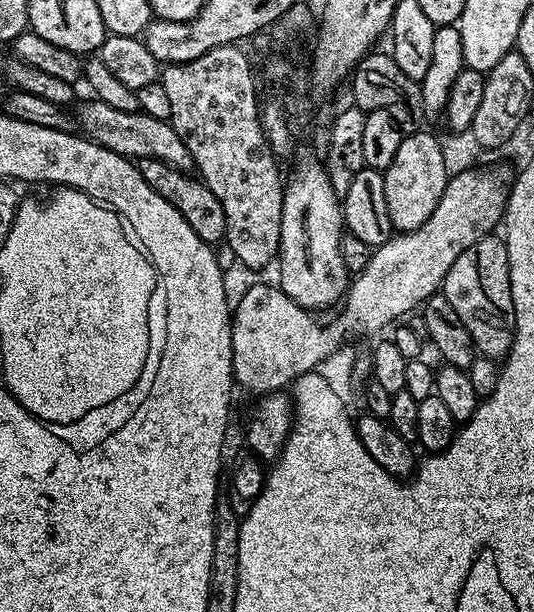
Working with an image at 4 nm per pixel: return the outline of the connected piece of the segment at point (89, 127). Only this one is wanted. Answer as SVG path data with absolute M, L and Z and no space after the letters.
M88 100L75 110L75 117L80 133L90 142L99 144L116 154L122 154L130 160L154 158L171 164L171 168L186 172L194 169L193 157L183 144L179 132L175 132L172 122L155 120L155 116L147 116L142 110L135 112L119 112L119 108L111 108L111 104L103 104L96 100Z

